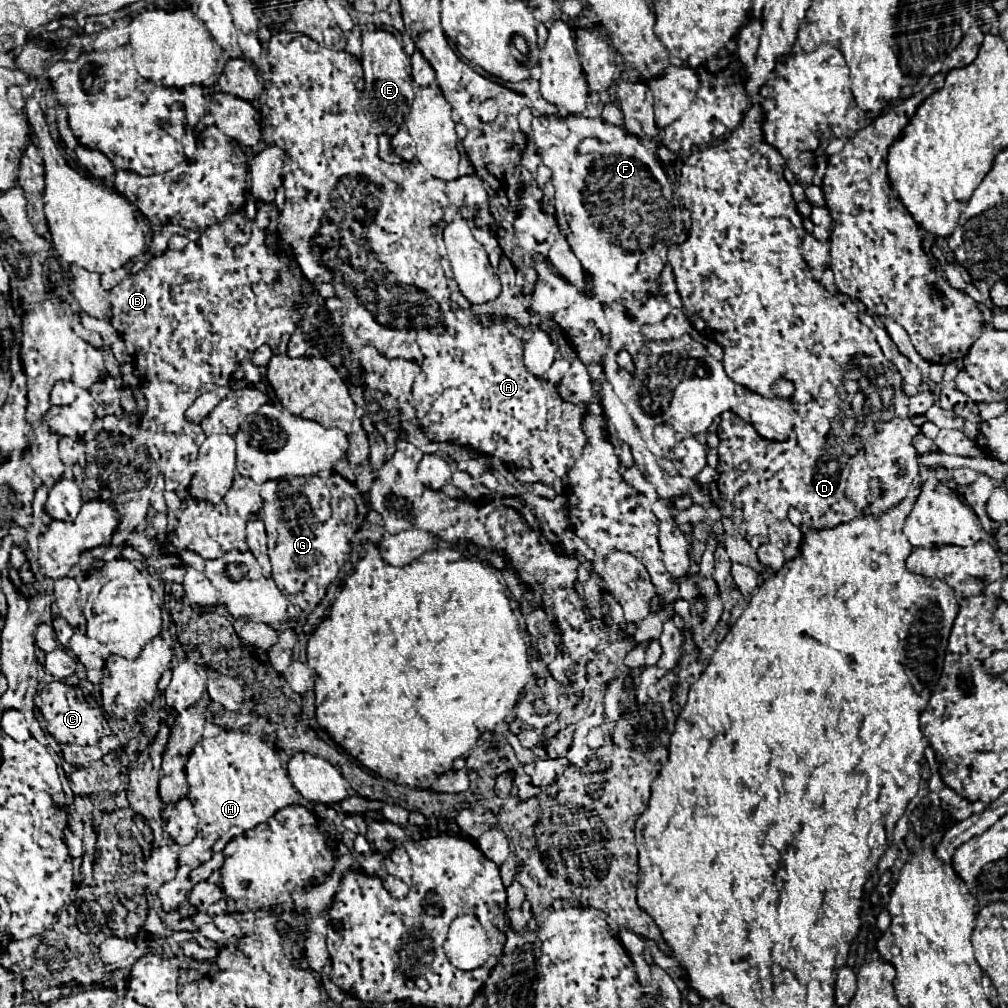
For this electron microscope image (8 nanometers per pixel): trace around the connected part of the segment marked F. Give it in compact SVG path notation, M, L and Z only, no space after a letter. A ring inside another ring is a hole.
M534 115L530 139L542 163L550 169L558 231L590 275L592 293L600 303L618 307L634 317L652 295L650 275L658 275L666 263L666 231L674 231L678 215L674 185L668 181L666 171L636 137L616 125L606 125L600 117L570 115L558 119ZM584 137L604 141L606 153L602 157L576 153Z

